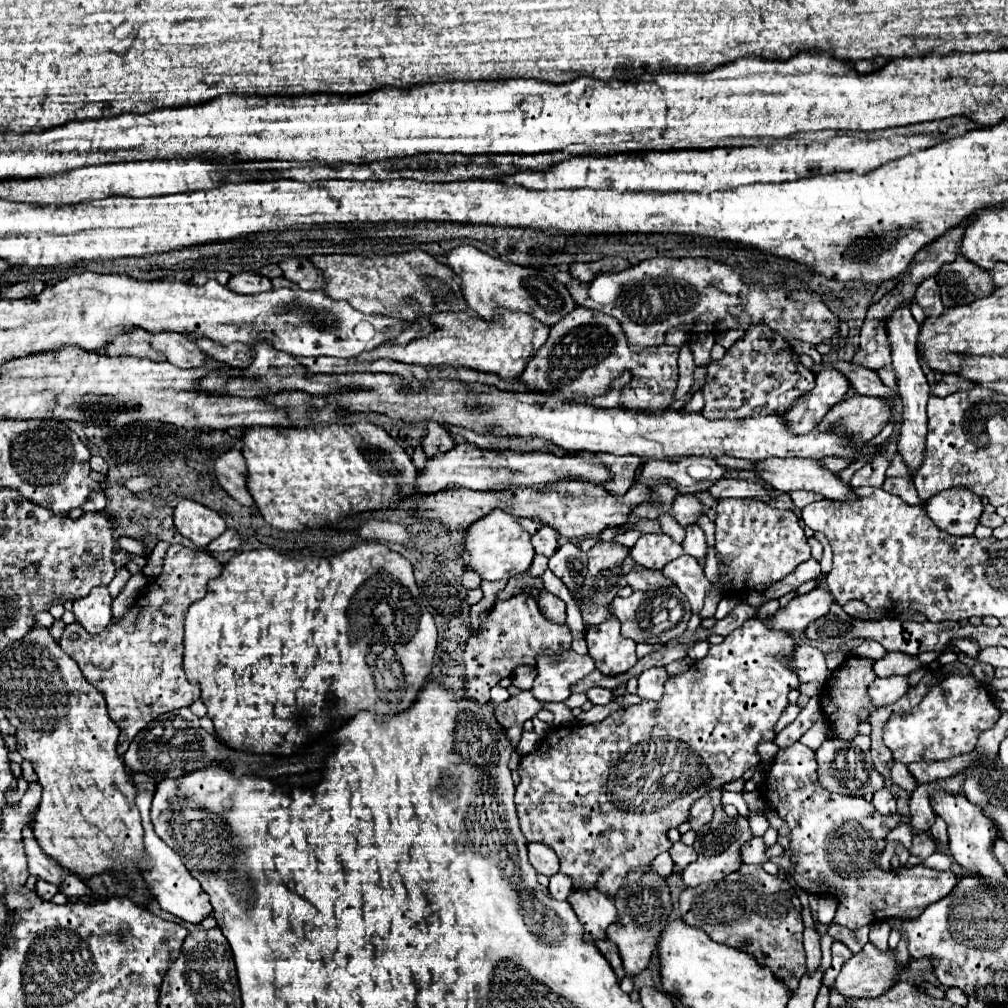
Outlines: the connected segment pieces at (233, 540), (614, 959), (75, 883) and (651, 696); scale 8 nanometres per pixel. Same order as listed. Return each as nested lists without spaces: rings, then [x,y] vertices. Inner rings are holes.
[[[228,528],[224,534],[220,534],[216,540],[212,540],[206,548],[210,552],[224,552],[224,550],[238,550],[242,546],[242,538],[236,530]]]
[[[598,940],[596,946],[598,946],[598,950],[602,952],[602,956],[610,962],[610,966],[614,968],[618,982],[622,982],[622,978],[626,976],[626,972],[624,972],[624,968],[622,968],[622,962],[620,962],[620,954],[618,954],[616,944],[610,942],[610,940]]]
[[[66,876],[66,882],[62,884],[60,892],[64,892],[68,898],[80,900],[80,898],[88,892],[88,888],[80,882],[80,878],[78,878],[78,876]]]
[[[648,668],[638,676],[638,696],[642,700],[660,700],[668,674],[664,668]]]

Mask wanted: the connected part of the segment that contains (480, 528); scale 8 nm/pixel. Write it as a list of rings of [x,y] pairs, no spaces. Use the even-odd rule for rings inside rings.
[[[494,510],[486,518],[474,522],[474,526],[468,528],[464,536],[464,556],[462,562],[476,570],[484,580],[502,580],[510,578],[522,572],[528,572],[532,560],[534,560],[534,546],[530,542],[530,534],[522,530],[520,518],[504,512],[504,510]]]

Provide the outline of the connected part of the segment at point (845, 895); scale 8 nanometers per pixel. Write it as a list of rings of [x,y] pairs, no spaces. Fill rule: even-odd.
[[[794,742],[792,746],[778,750],[766,774],[766,780],[760,786],[760,792],[764,800],[786,820],[790,828],[790,850],[798,856],[798,864],[792,864],[790,872],[796,878],[798,886],[806,892],[830,894],[838,898],[838,910],[834,918],[836,924],[856,930],[860,926],[868,926],[876,920],[886,920],[886,918],[914,920],[926,910],[928,904],[942,900],[958,884],[958,876],[950,870],[940,872],[940,870],[932,870],[924,866],[912,866],[912,868],[902,868],[900,874],[896,874],[894,870],[882,872],[876,864],[884,848],[884,836],[892,830],[892,820],[888,816],[878,814],[874,808],[866,810],[866,806],[872,806],[872,804],[866,802],[864,798],[858,798],[858,796],[850,798],[844,794],[826,792],[816,778],[814,750],[810,750],[802,742]]]

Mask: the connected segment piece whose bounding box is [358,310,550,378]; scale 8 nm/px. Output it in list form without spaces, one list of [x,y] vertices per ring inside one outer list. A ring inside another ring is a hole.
[[[502,310],[496,314],[494,320],[484,320],[466,312],[438,312],[428,316],[436,332],[432,332],[426,338],[416,338],[408,344],[382,344],[366,354],[360,354],[358,360],[378,360],[378,358],[390,358],[398,362],[408,364],[422,364],[422,366],[464,366],[474,368],[482,372],[494,372],[500,378],[518,378],[528,360],[534,358],[534,354],[544,346],[550,328],[542,326],[536,318],[530,318],[530,314]]]

